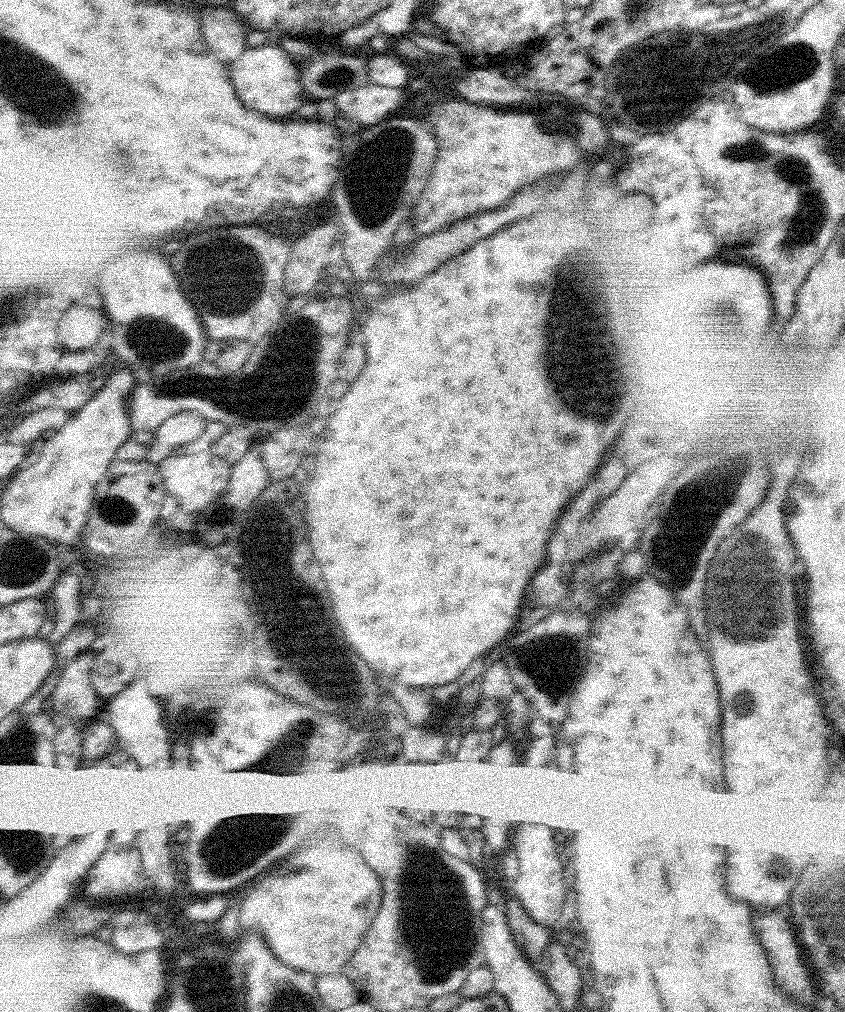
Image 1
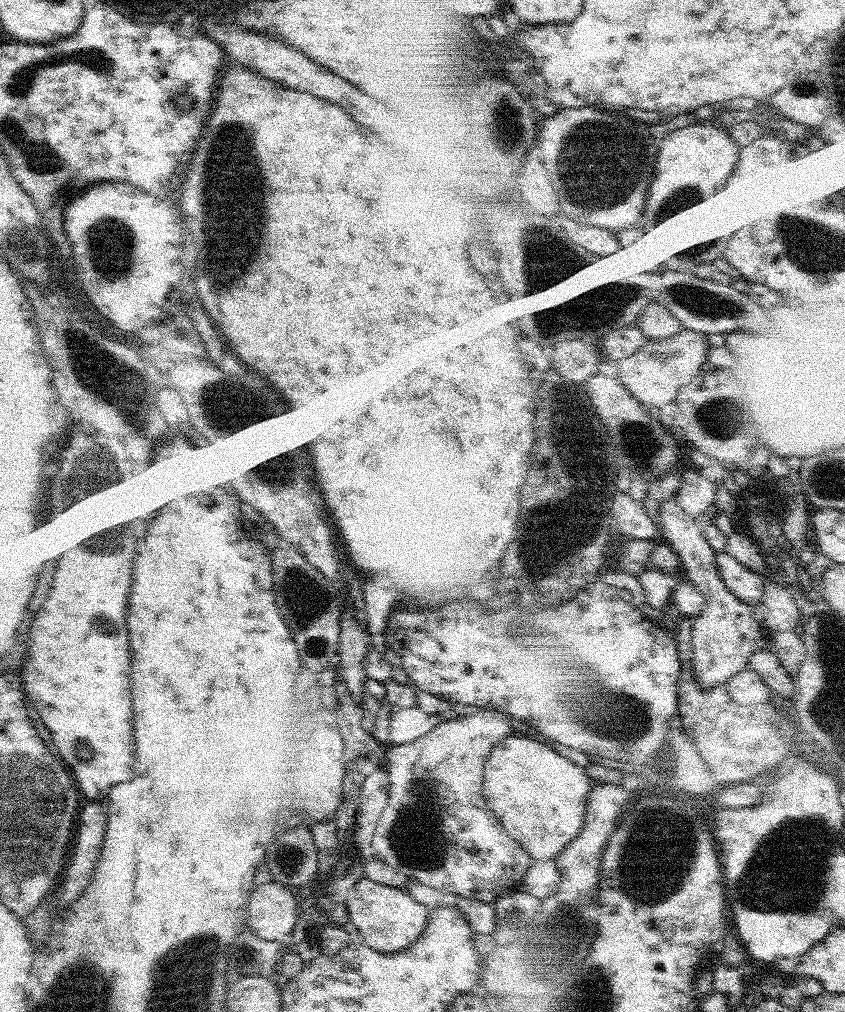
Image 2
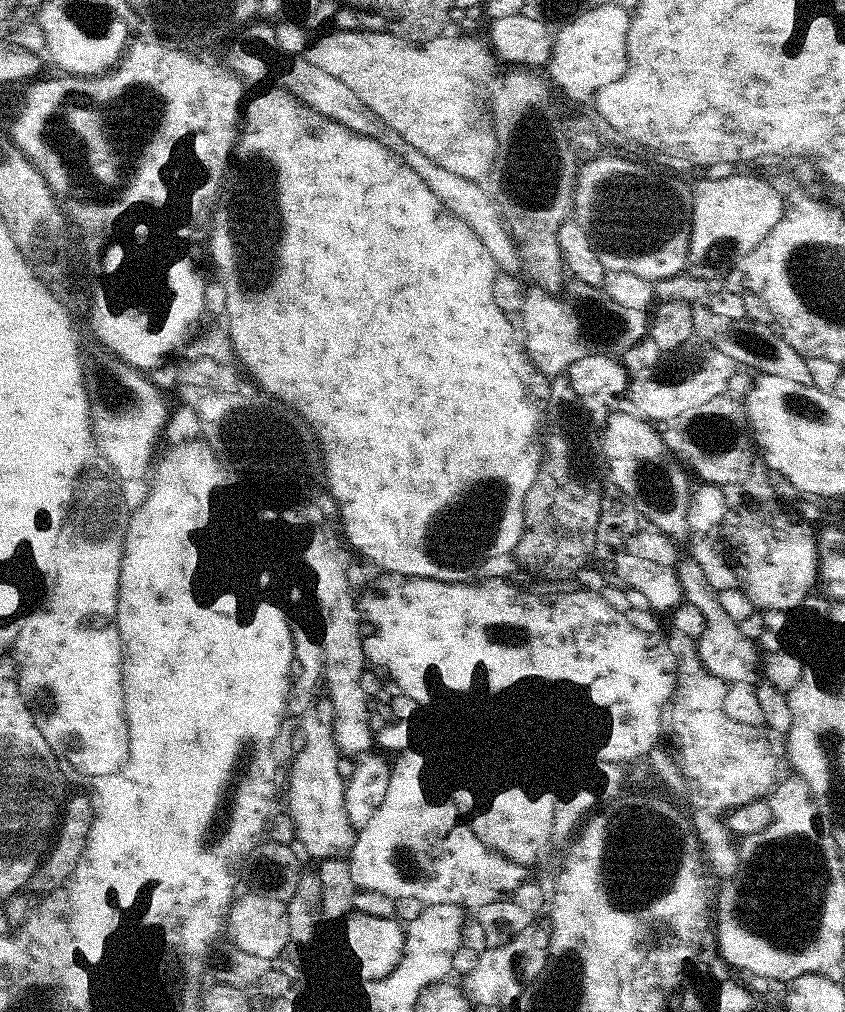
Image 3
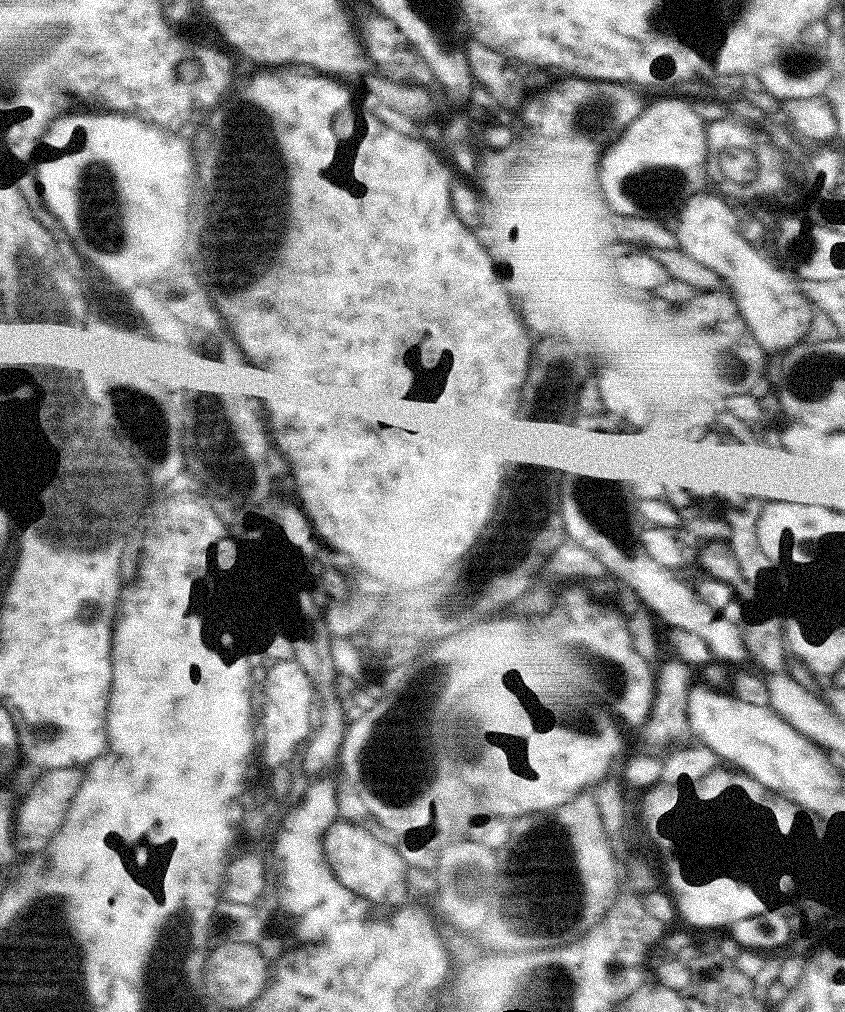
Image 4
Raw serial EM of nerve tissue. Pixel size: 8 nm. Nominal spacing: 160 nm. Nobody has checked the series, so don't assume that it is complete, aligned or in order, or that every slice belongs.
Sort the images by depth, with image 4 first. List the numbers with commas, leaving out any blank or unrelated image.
4, 1, 2, 3

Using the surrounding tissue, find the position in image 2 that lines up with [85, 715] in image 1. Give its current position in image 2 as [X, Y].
[772, 629]

